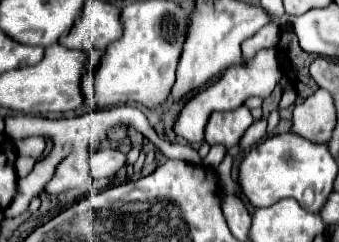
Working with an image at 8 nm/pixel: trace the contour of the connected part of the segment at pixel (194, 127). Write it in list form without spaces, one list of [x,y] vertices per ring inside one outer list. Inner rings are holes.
[[[263,49],[263,51],[257,51],[251,59],[243,59],[243,63],[239,65],[233,65],[229,67],[217,83],[209,85],[207,89],[199,91],[195,97],[191,97],[181,113],[177,115],[175,119],[175,133],[183,139],[187,139],[189,143],[195,143],[195,141],[203,141],[203,131],[205,131],[205,125],[207,125],[207,119],[213,111],[231,111],[231,109],[237,109],[245,103],[245,99],[257,95],[257,97],[269,97],[273,87],[279,83],[281,79],[281,71],[279,71],[279,61],[277,61],[277,49]]]

